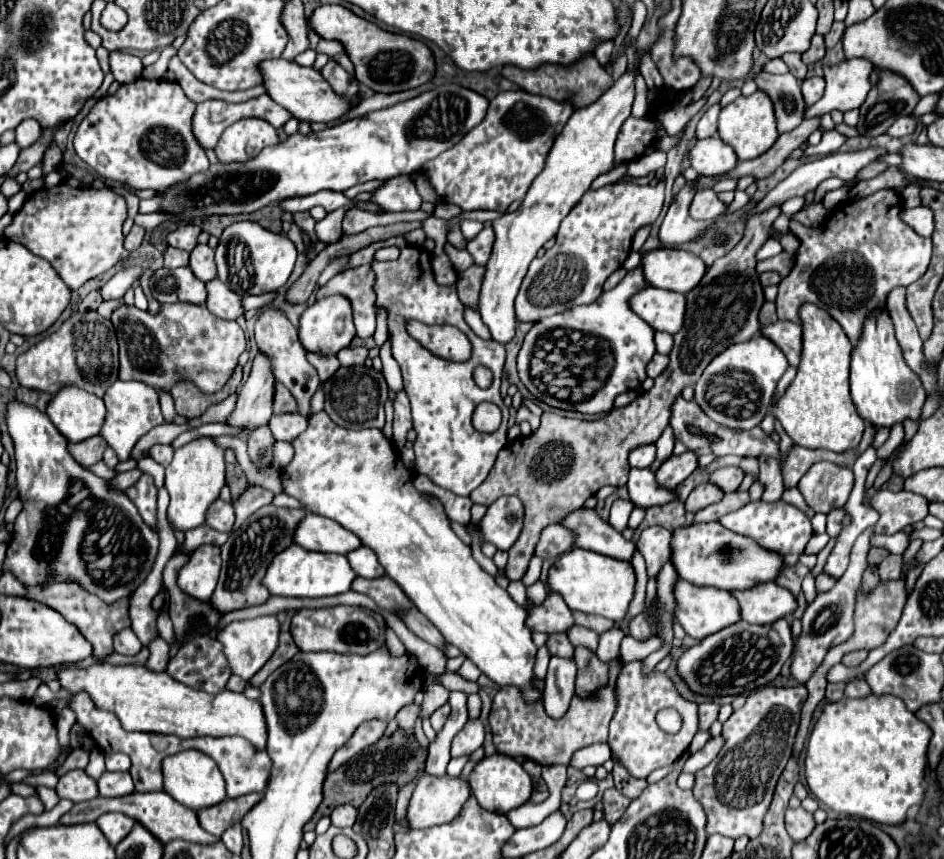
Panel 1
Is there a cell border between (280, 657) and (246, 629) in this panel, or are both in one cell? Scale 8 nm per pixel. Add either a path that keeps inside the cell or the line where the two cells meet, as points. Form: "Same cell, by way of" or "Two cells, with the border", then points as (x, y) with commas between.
Two cells, with the border (248, 682), (269, 661), (269, 658), (272, 658), (272, 655), (275, 653), (275, 650), (278, 646), (280, 632)

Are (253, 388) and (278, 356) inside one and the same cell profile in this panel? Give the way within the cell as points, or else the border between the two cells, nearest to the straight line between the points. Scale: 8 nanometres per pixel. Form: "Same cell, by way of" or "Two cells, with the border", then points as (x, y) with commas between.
Two cells, with the border (259, 353), (263, 353), (265, 354), (265, 356), (267, 356), (267, 358), (269, 358), (269, 362), (273, 371), (273, 376), (275, 376), (276, 381)

